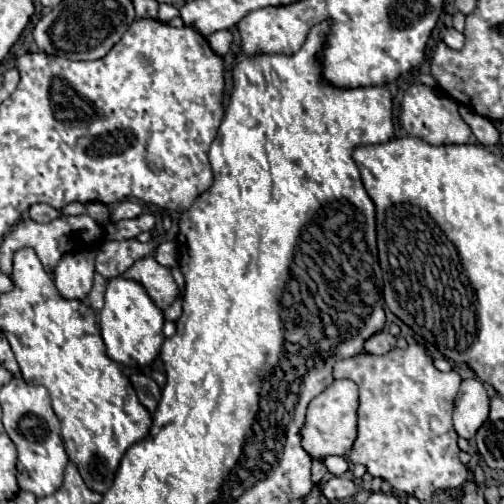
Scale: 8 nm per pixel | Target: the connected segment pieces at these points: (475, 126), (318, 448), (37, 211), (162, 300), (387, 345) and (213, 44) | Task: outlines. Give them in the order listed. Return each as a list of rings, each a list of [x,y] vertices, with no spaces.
[[[459,105],[459,113],[465,119],[465,123],[473,129],[477,143],[485,145],[485,147],[495,147],[501,143],[501,133],[493,127],[493,123],[481,115],[477,115],[475,111],[471,111],[469,105]]]
[[[349,379],[333,381],[323,393],[319,393],[307,409],[305,425],[301,429],[301,445],[311,459],[323,461],[329,455],[345,457],[357,439],[357,385]]]
[[[35,203],[29,207],[29,217],[37,223],[49,223],[53,219],[59,219],[63,213],[59,213],[57,209],[53,209],[51,205],[47,203]]]
[[[143,257],[135,261],[123,273],[123,277],[139,281],[159,309],[167,309],[179,297],[179,287],[171,277],[169,267],[159,265],[153,257]]]
[[[377,331],[377,333],[375,333],[373,337],[369,337],[369,341],[365,341],[365,345],[363,345],[363,349],[365,349],[367,353],[373,353],[373,355],[383,355],[383,353],[395,349],[395,347],[397,347],[397,339],[395,339],[391,333],[387,333],[387,331]]]
[[[225,29],[214,32],[207,37],[207,40],[211,49],[213,49],[217,55],[221,55],[221,57],[223,57],[223,55],[229,51],[229,47],[231,47],[232,38],[231,31],[229,29]]]

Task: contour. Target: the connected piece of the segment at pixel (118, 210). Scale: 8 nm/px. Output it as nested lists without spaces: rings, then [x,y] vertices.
[[[123,201],[123,203],[117,203],[113,213],[111,213],[111,219],[113,221],[121,221],[121,219],[135,219],[139,215],[143,215],[145,209],[143,205],[139,203],[133,203],[133,201]]]

